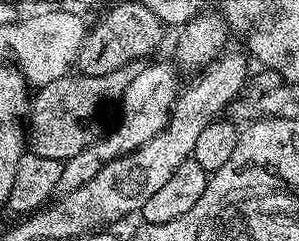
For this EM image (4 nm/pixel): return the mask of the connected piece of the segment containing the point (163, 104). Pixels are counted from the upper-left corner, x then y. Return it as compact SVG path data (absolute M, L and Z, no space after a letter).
M157 62L154 66L144 67L142 65L138 69L135 80L131 80L131 84L127 84L127 88L119 99L121 111L117 114L117 123L114 124L113 130L107 131L102 138L101 135L94 137L93 143L87 148L83 148L83 152L79 152L79 156L71 156L66 162L63 162L63 172L55 184L54 195L62 196L74 192L91 180L109 161L137 150L160 132L169 111L173 108L173 101L179 93L178 71L172 65L170 66L165 62Z

